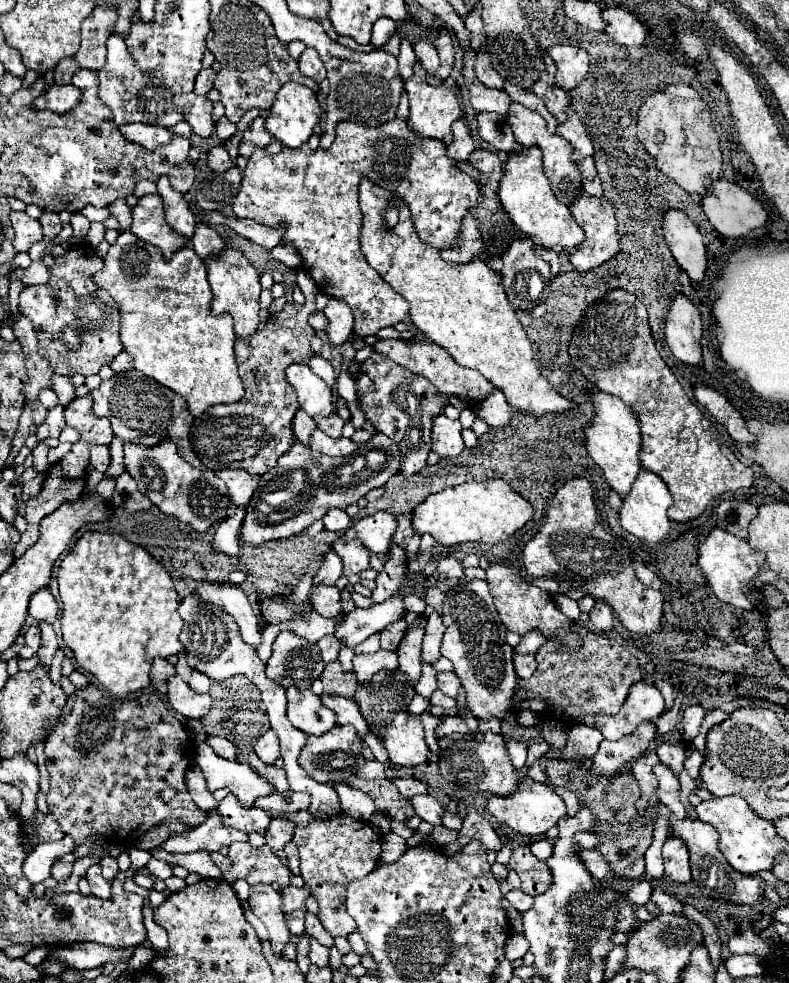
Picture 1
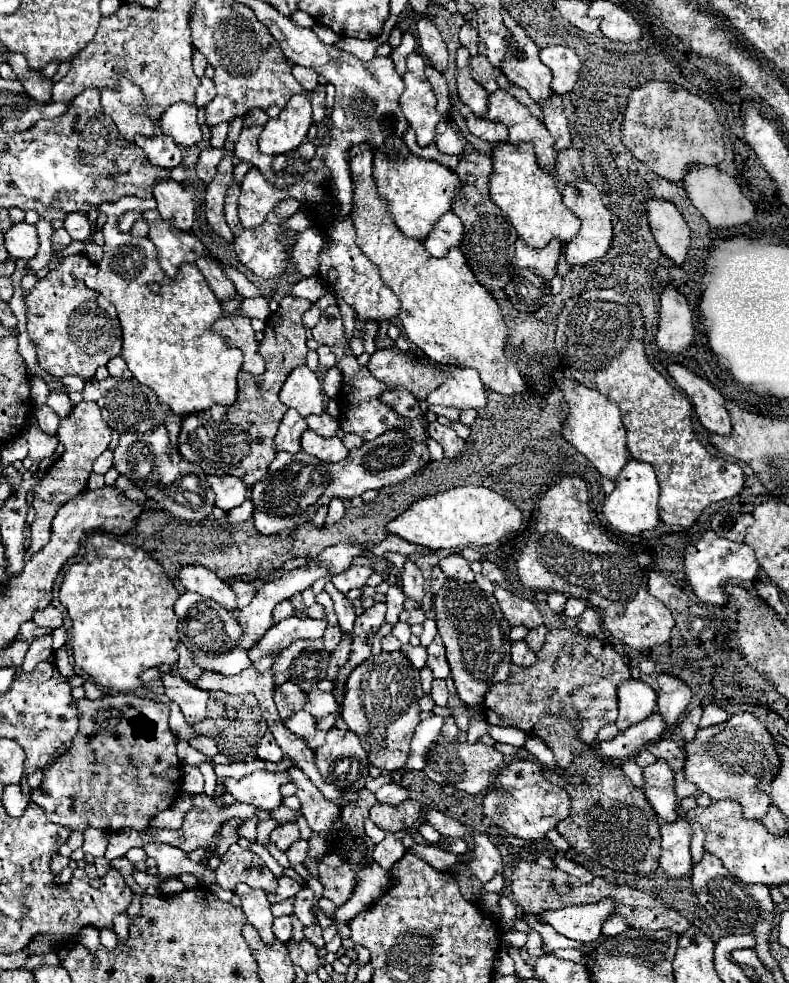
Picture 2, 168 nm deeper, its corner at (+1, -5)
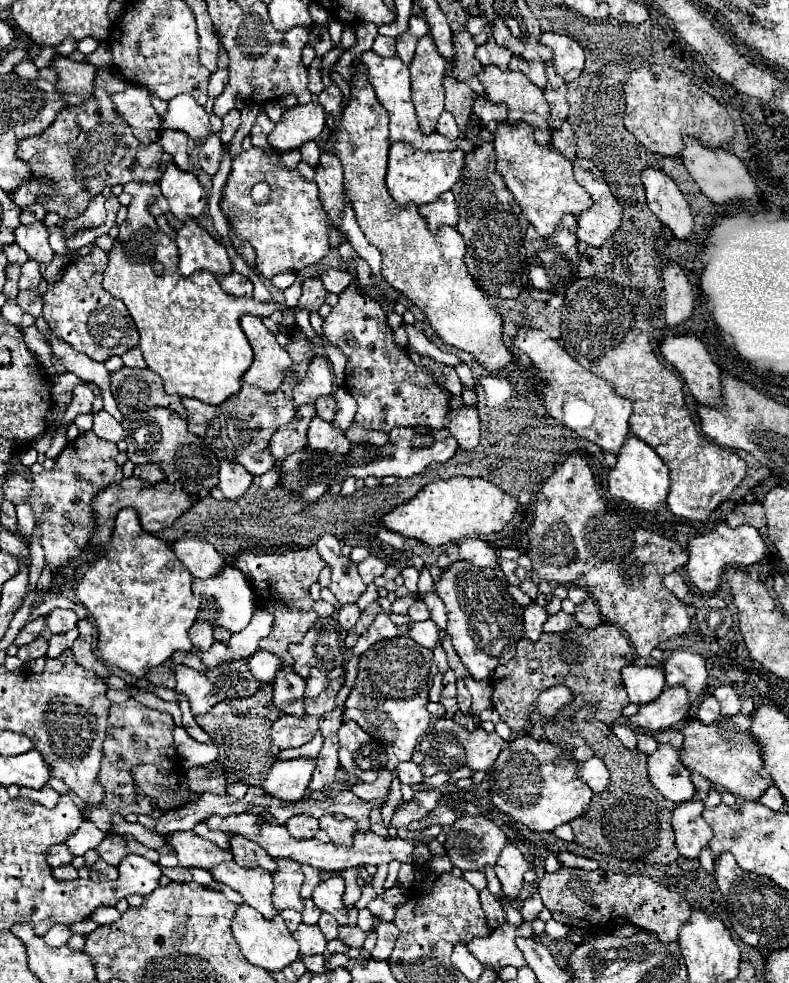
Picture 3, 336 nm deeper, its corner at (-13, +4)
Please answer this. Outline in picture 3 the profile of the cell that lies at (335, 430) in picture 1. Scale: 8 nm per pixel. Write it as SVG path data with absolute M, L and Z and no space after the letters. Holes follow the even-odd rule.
M326 395L326 397L316 399L314 407L316 407L316 413L318 413L324 421L332 421L332 419L334 419L334 413L336 413L336 401L334 401L332 395Z

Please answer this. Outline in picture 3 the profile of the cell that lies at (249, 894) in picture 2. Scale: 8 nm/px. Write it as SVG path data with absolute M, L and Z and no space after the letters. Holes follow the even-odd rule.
M236 861L218 863L208 869L212 877L244 897L244 903L272 919L278 911L272 905L272 877L262 867L240 867Z

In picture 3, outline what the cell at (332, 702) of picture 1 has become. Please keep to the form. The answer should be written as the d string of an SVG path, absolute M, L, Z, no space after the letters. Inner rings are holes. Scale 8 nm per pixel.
M312 669L310 677L306 679L306 689L304 689L304 697L318 697L324 689L326 689L328 677L324 671L320 669Z

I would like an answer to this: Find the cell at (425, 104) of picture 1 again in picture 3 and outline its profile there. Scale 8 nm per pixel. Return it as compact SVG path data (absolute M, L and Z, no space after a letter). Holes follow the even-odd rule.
M424 35L418 41L408 69L412 79L412 103L416 107L420 129L432 133L440 113L444 111L442 79L446 73L446 59L436 51L430 35Z

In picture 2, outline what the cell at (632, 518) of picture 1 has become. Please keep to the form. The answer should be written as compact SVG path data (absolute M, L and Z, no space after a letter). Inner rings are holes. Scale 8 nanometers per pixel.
M630 460L618 480L616 480L616 490L606 496L604 502L604 516L606 520L620 532L626 534L642 534L646 530L654 530L660 524L660 516L658 516L658 496L660 496L660 488L658 488L658 478L654 474L654 468L646 462L638 462L638 460Z

